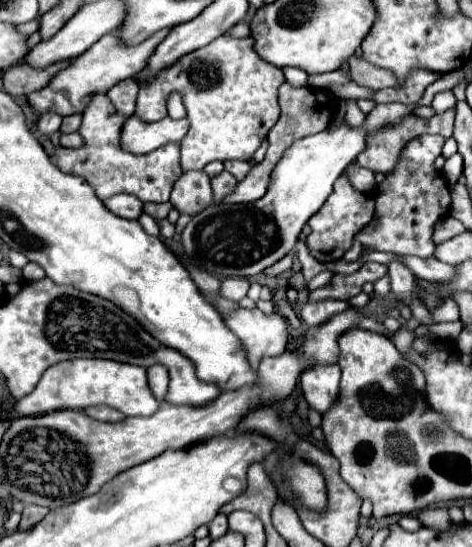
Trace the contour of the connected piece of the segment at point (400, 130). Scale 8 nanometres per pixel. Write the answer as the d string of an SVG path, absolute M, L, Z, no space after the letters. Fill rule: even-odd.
M447 109L445 113L439 113L431 119L417 119L415 115L405 117L403 125L395 125L395 129L385 129L385 133L371 137L371 145L367 145L367 149L359 155L357 163L377 173L393 173L403 147L411 139L417 139L427 133L439 133L449 139L453 135L453 121L455 109Z

